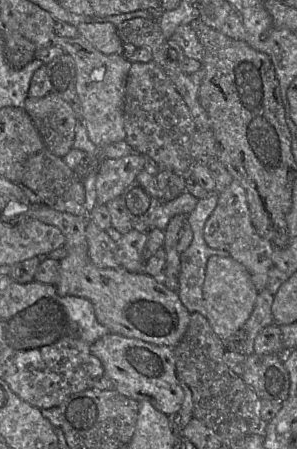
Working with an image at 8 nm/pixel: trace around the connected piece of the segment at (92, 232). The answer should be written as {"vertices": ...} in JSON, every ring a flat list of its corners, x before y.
{"vertices":[[91,221,87,222,86,239,88,254,92,263,99,268,120,267,117,261,116,242,105,230,100,229]]}

